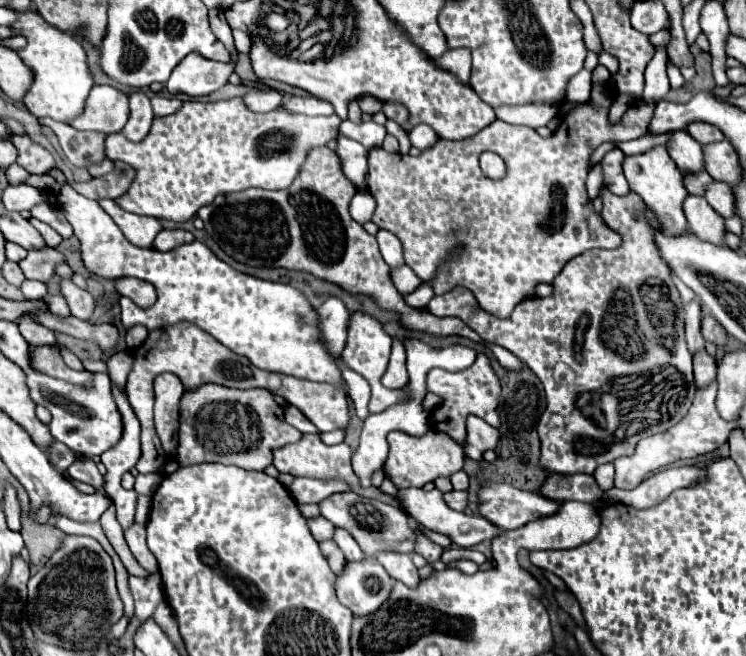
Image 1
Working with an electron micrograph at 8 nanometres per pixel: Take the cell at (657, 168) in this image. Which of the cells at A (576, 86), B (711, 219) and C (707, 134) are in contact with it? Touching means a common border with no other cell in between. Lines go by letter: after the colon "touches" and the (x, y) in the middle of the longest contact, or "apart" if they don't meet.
A: apart
B: touches (683, 211)
C: apart

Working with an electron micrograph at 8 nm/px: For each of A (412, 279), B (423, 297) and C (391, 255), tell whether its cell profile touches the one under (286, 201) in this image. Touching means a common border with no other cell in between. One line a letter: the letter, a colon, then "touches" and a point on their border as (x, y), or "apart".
A: touches (394, 285)
B: touches (410, 306)
C: touches (381, 253)

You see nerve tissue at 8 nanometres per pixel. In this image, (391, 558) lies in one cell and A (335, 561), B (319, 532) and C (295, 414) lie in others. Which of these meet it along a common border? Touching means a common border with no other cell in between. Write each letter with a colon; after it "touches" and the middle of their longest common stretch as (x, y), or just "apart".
A: apart
B: apart
C: apart

